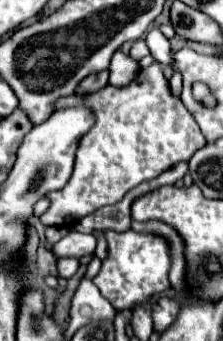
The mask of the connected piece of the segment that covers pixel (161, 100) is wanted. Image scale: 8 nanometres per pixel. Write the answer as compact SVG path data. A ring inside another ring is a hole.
M159 62L143 68L125 88L105 86L89 96L73 94L61 98L55 110L81 102L95 110L97 124L79 142L71 180L63 190L49 194L51 206L41 216L41 222L47 226L69 226L103 206L121 202L131 188L157 178L181 160L189 160L207 144L199 124L183 106L181 98L171 94L169 80L163 76Z

